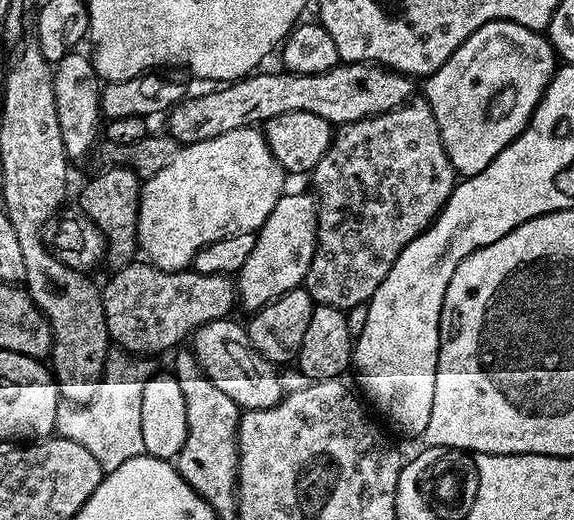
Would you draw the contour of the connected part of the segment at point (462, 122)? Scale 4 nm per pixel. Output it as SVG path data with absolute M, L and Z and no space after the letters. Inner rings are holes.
M494 20L493 22L485 22L485 26L481 26L473 34L469 34L469 38L465 38L465 42L461 42L461 46L457 46L457 50L453 50L453 54L446 62L426 77L424 84L427 85L424 86L422 95L433 110L433 118L437 122L437 130L441 134L441 142L445 146L445 154L460 177L466 178L481 174L481 170L485 170L485 166L489 166L489 162L493 162L493 158L497 158L497 154L501 154L501 150L505 150L505 146L509 146L509 142L513 142L523 133L525 126L531 120L531 115L537 110L545 90L550 86L551 79L555 77L556 71L555 48L543 32L534 32L517 22Z

